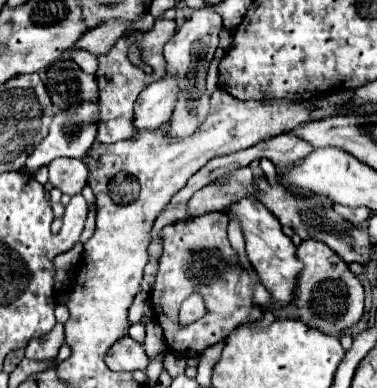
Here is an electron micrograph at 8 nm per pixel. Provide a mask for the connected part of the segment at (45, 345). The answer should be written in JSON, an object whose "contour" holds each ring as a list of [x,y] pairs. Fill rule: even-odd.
{"contour":[[[56,324],[46,336],[30,340],[26,346],[26,358],[32,360],[44,360],[44,358],[56,358],[58,348],[64,344],[64,328],[62,324]]]}

